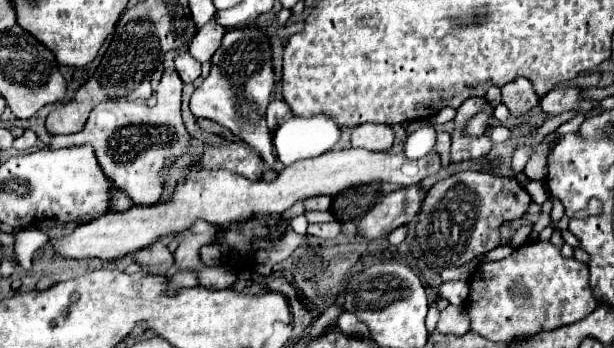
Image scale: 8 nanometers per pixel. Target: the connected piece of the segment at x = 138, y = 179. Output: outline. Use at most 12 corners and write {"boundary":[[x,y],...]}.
{"boundary":[[182,79],[152,103],[106,101],[82,131],[46,147],[90,145],[134,205],[160,201],[160,167],[188,153]]}

